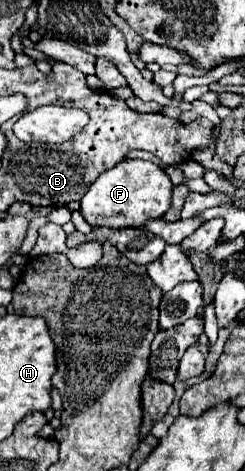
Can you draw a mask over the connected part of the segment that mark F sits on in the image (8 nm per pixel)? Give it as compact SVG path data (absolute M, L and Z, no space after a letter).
M122 160L114 168L102 172L96 182L80 200L80 212L90 226L110 226L110 228L142 228L150 218L162 218L170 208L172 182L168 174L146 160Z

